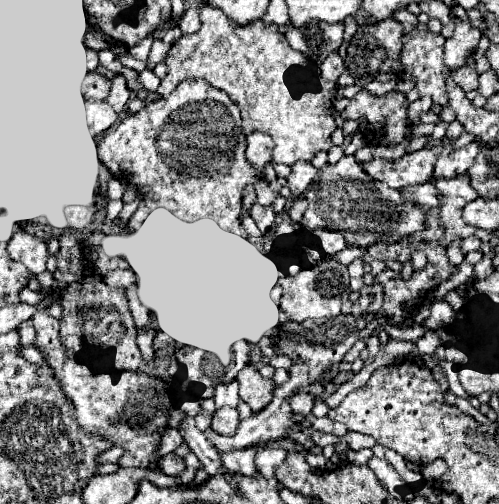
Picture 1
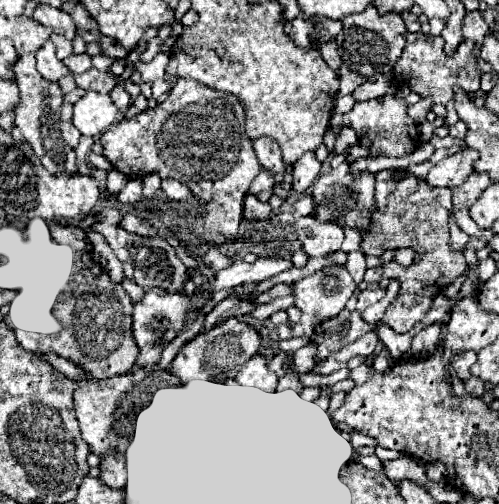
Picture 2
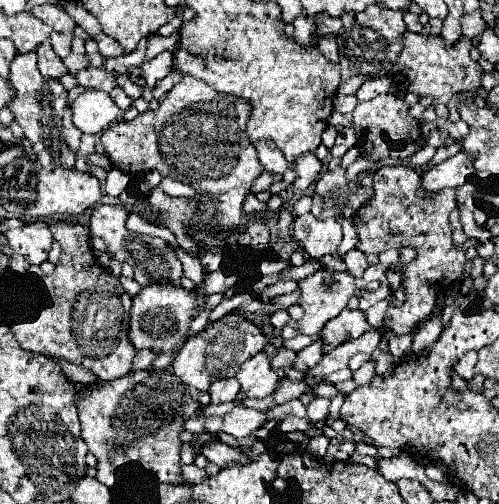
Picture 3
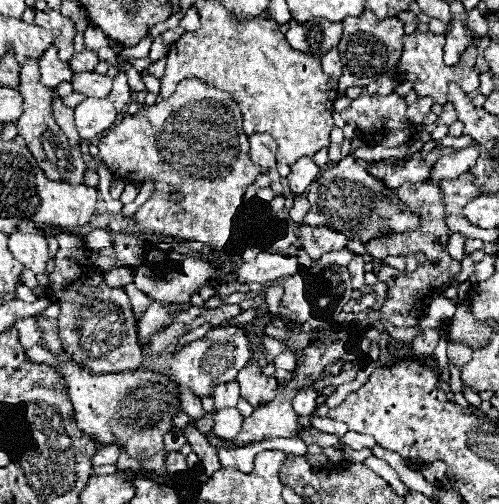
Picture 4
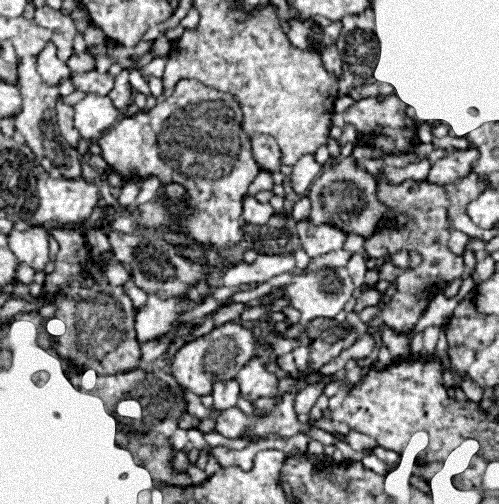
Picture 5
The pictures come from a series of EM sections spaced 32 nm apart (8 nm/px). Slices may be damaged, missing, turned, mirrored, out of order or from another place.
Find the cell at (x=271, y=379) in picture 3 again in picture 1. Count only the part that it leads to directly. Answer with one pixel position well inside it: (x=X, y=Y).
(x=258, y=393)

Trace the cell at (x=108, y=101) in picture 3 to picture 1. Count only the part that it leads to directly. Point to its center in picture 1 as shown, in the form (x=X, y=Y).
(x=93, y=118)

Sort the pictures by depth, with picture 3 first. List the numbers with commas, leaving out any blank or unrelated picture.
3, 2, 5, 4, 1

